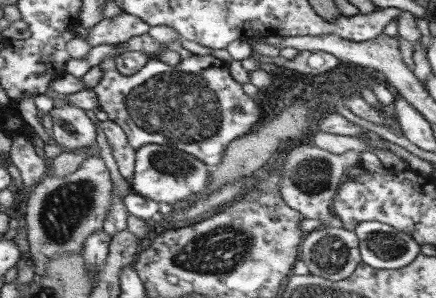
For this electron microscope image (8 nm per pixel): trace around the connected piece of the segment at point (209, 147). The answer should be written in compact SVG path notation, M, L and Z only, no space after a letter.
M150 33L120 43L126 51L149 54L150 60L138 74L124 76L117 66L118 56L106 57L99 64L104 76L92 88L99 102L98 108L107 112L109 121L126 131L135 149L150 143L168 145L193 154L206 164L220 165L228 147L240 138L238 134L254 130L260 116L258 98L244 92L242 83L231 74L228 62L212 55L192 54L176 41L171 48L183 59L178 66L172 66L157 55L163 45Z

